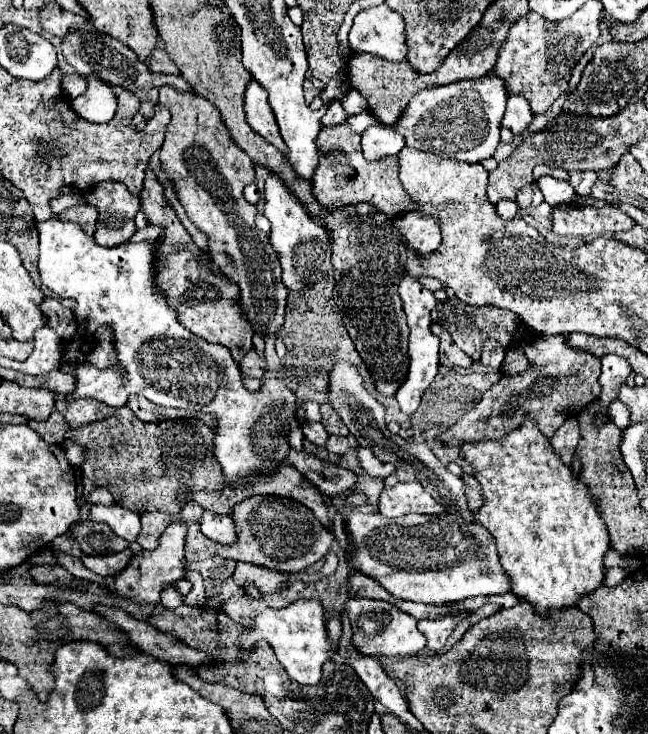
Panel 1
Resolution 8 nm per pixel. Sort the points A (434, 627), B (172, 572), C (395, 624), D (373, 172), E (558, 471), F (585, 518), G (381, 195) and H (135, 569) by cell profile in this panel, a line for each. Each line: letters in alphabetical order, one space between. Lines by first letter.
A
B H
C
D G
E F

